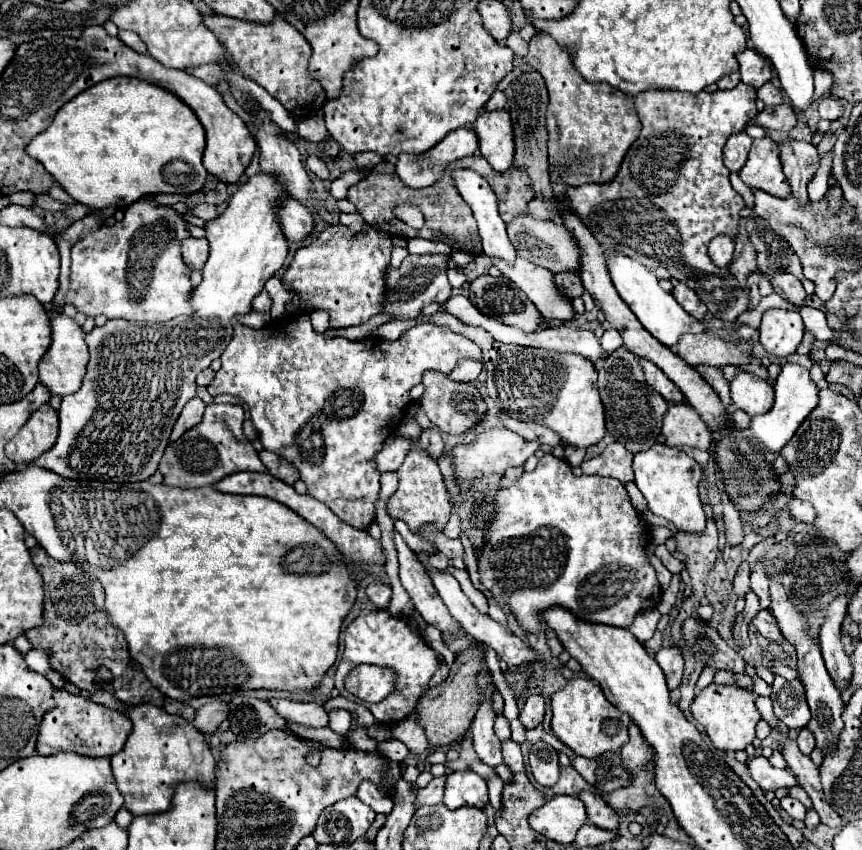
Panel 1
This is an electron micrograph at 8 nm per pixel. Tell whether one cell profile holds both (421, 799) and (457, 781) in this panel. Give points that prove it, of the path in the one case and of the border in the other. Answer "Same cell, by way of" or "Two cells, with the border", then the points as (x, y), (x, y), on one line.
Two cells, with the border (443, 803), (444, 786), (446, 776), (448, 776), (449, 771)

